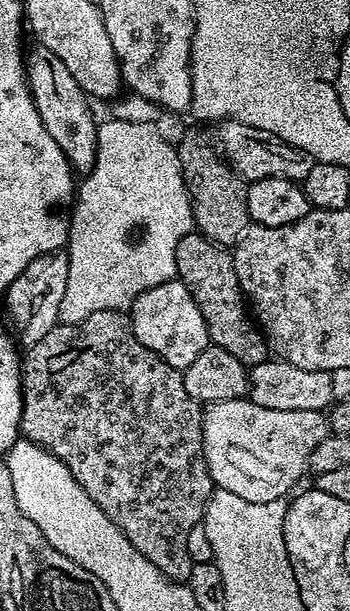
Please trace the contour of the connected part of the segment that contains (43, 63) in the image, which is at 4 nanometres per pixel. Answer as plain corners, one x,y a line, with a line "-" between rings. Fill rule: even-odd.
42,45
28,50
25,55
27,64
27,87
31,90
33,105
37,105
37,113
41,113
41,125
49,129
49,137
61,145
61,153
65,153
68,163
76,172
86,173
95,163
95,150
99,123
91,112
92,100
77,85
73,73
65,69
64,63
57,58
57,53
49,53

